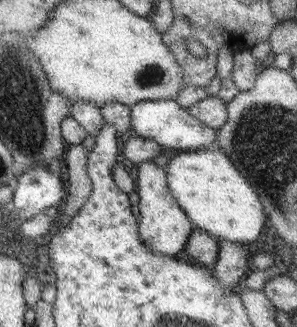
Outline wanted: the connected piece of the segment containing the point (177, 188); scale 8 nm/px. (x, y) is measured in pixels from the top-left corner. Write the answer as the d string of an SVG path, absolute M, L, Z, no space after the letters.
M219 147L173 153L168 166L164 168L171 193L195 229L203 230L219 241L244 245L261 237L269 221L265 208L249 182Z

